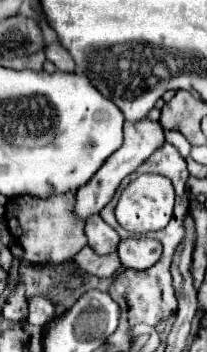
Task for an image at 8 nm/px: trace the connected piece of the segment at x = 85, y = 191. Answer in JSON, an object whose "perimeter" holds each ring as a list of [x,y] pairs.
{"perimeter":[[[144,119],[144,121],[138,121],[138,123],[130,123],[126,121],[124,123],[124,143],[118,151],[114,151],[106,163],[98,169],[98,173],[94,173],[94,177],[82,185],[78,191],[76,191],[76,205],[74,205],[74,217],[78,221],[88,221],[90,215],[96,215],[100,213],[100,209],[110,203],[110,199],[114,197],[120,181],[130,175],[138,165],[142,165],[142,161],[146,161],[156,149],[160,149],[160,145],[164,143],[164,129],[160,123],[156,121],[150,121],[150,119]]]}

